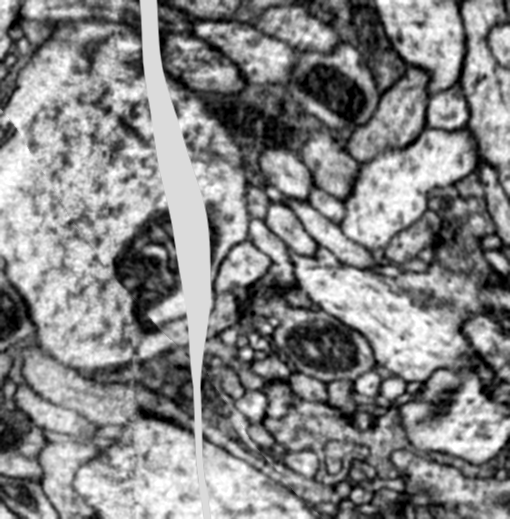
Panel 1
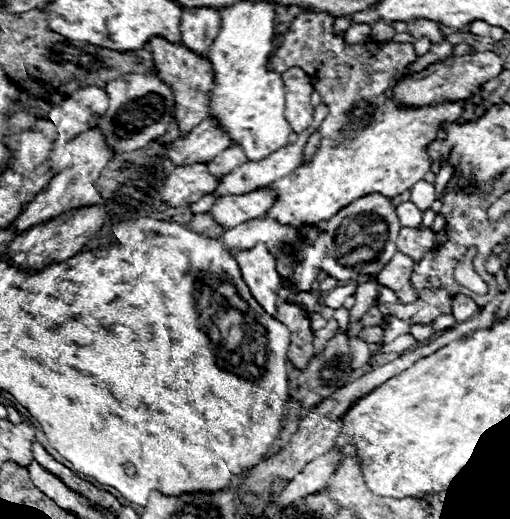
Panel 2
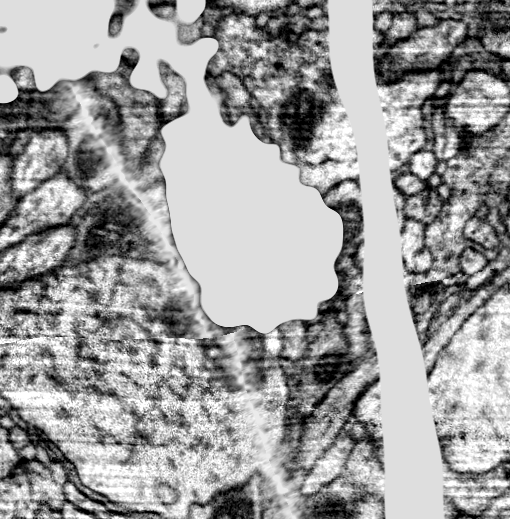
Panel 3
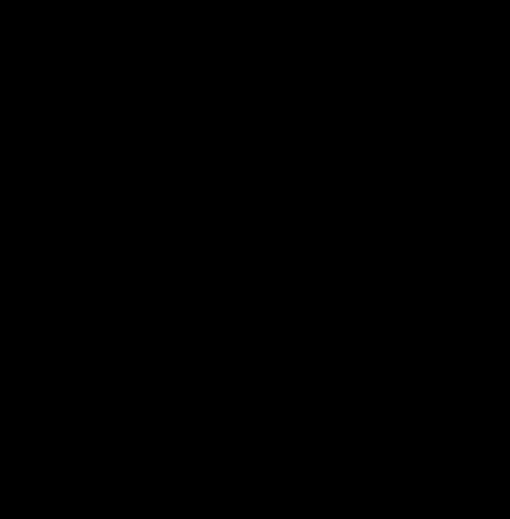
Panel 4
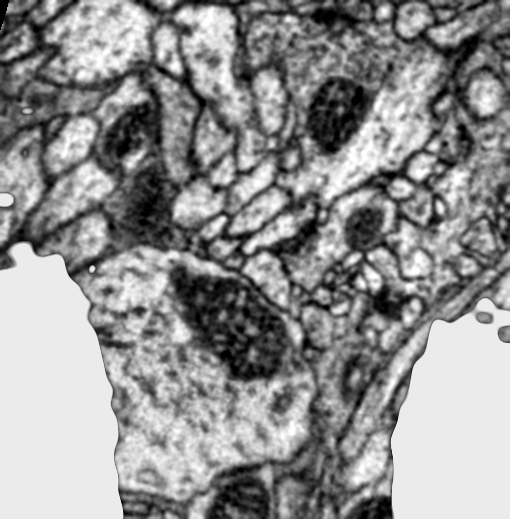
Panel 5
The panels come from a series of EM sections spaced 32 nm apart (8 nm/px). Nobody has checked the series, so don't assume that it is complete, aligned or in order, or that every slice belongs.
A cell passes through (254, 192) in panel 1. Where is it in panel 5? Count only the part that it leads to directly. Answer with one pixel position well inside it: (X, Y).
(219, 248)

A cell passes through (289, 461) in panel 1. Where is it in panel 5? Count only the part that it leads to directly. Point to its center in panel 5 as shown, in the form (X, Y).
(468, 267)

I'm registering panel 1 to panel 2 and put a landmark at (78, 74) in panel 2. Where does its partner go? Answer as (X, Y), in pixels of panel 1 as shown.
(345, 17)

